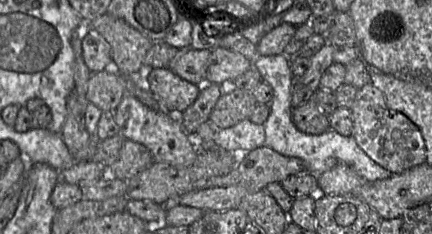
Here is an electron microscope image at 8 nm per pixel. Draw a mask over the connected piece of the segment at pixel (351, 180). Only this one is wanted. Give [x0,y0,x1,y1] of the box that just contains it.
[317,163,368,195]

